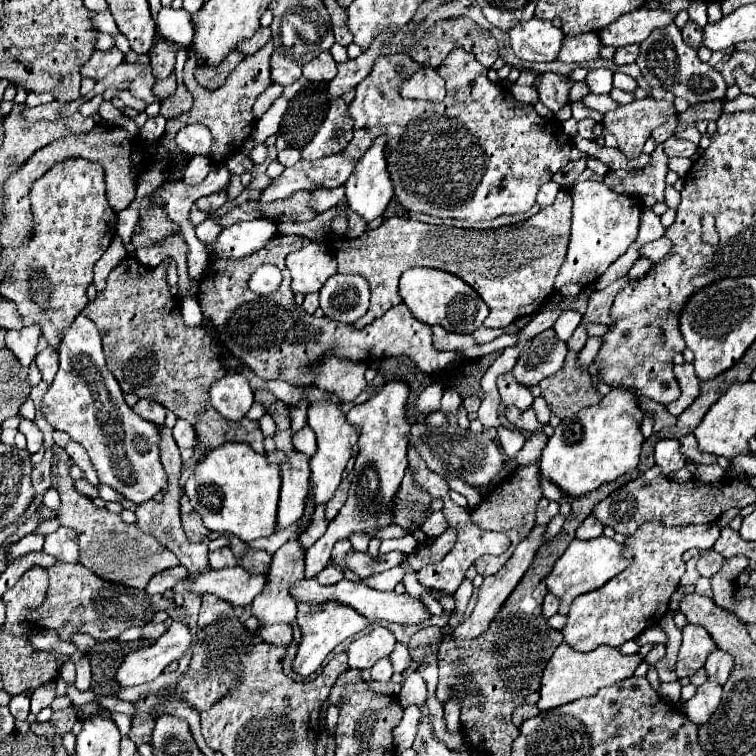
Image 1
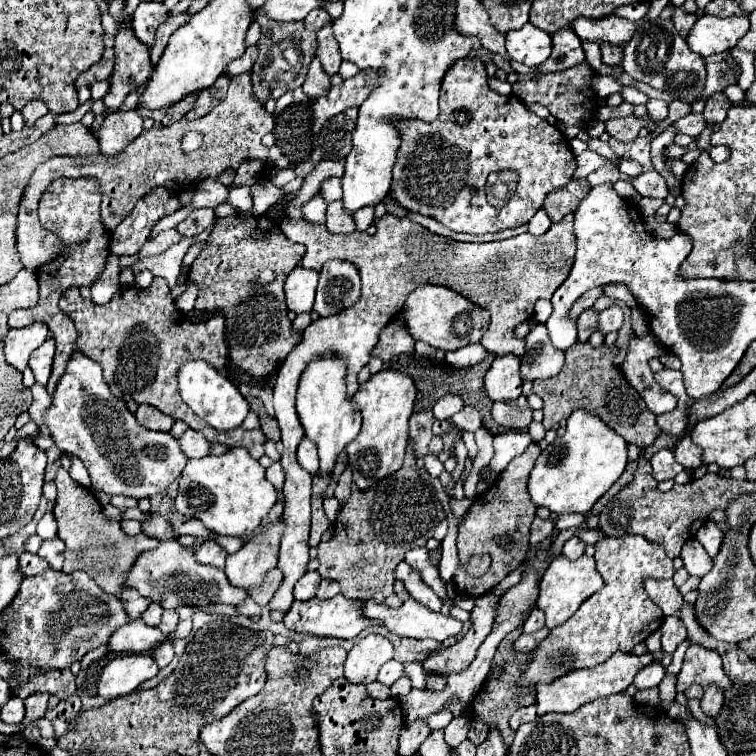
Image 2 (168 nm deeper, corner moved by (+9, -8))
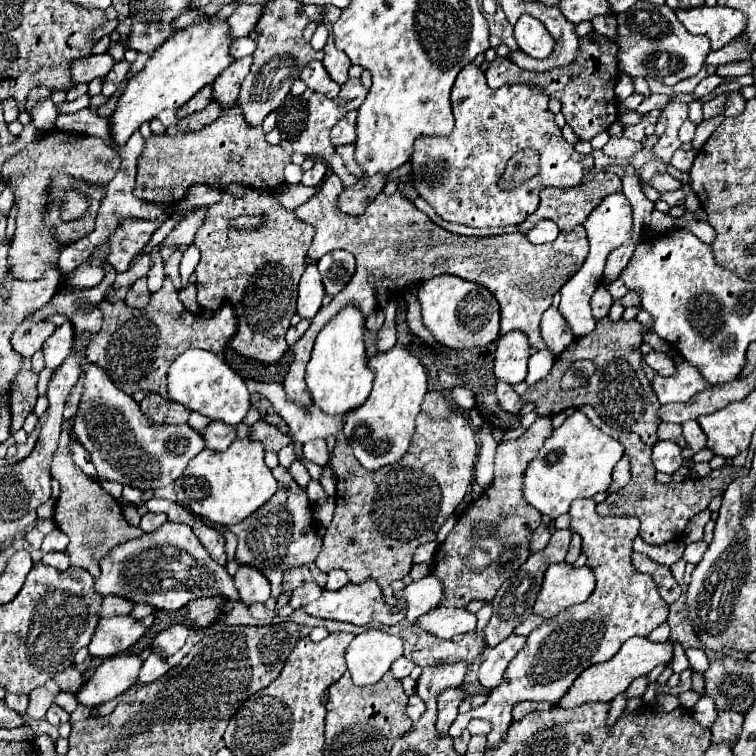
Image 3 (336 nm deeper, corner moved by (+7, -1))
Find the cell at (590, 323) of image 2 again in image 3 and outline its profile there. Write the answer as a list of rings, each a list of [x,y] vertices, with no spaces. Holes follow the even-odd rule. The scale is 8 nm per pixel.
[[[598,286],[592,296],[592,316],[594,320],[602,320],[612,306],[612,296],[608,294],[606,286]]]

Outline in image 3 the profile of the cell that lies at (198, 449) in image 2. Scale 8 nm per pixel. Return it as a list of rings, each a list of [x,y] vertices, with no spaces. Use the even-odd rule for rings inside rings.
[[[210,422],[202,432],[202,438],[206,442],[206,448],[210,450],[226,450],[236,440],[236,428],[226,426],[224,422]]]

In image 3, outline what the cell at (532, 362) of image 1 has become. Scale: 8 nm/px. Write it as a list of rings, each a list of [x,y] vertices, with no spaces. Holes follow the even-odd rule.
[[[548,308],[542,314],[540,334],[554,358],[558,358],[564,352],[564,348],[574,340],[570,330],[566,330],[566,322],[562,322],[562,314],[558,314],[556,308]]]

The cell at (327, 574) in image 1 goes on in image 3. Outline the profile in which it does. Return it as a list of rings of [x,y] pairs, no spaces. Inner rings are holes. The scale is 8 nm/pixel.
[[[332,570],[328,572],[328,582],[326,582],[326,590],[338,590],[342,586],[348,584],[348,576],[344,570]]]

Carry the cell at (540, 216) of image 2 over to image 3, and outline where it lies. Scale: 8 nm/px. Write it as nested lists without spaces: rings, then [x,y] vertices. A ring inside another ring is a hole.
[[[540,220],[530,232],[528,232],[528,240],[532,244],[544,244],[544,242],[552,242],[556,236],[560,234],[558,226],[550,220]]]

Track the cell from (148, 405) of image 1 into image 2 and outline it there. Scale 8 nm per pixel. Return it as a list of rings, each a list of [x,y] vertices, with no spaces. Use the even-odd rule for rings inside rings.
[[[140,405],[136,411],[136,419],[140,425],[144,425],[152,431],[170,431],[176,421],[172,415],[164,415],[160,409],[156,409],[152,405]]]

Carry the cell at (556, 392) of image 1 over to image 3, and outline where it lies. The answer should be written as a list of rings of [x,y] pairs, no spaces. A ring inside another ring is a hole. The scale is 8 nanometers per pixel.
[[[602,318],[602,322],[596,324],[594,332],[584,338],[576,338],[562,352],[562,356],[556,358],[550,374],[534,382],[532,386],[528,386],[522,398],[526,402],[534,402],[536,412],[540,416],[552,416],[564,408],[580,408],[584,404],[590,404],[592,408],[596,408],[600,418],[612,428],[636,432],[642,438],[642,442],[646,442],[648,446],[654,446],[658,442],[656,428],[660,422],[658,418],[660,404],[654,398],[650,380],[642,370],[642,354],[638,352],[640,344],[642,344],[642,326],[636,320],[610,322],[608,318]],[[576,360],[592,360],[596,364],[596,372],[586,386],[564,392],[560,388],[560,378],[566,372],[566,368]]]

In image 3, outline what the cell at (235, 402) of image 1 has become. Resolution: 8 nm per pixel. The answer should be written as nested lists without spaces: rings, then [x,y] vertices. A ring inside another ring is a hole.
[[[186,350],[172,362],[168,370],[168,392],[174,402],[184,404],[188,410],[200,412],[210,420],[222,420],[230,426],[240,424],[252,406],[244,380],[224,360],[208,350]]]

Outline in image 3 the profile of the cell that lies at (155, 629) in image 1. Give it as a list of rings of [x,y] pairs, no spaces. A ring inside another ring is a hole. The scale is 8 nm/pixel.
[[[132,616],[102,618],[88,646],[90,656],[108,658],[134,646],[146,634],[146,626]]]

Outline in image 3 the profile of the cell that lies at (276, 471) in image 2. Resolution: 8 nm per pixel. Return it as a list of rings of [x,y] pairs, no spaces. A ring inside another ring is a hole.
[[[284,466],[272,468],[272,474],[278,480],[278,494],[274,494],[274,498],[266,502],[266,510],[258,510],[258,514],[252,514],[238,526],[230,526],[230,530],[238,536],[236,562],[258,566],[258,570],[262,570],[270,580],[272,596],[276,598],[280,594],[282,572],[290,566],[314,562],[322,550],[322,540],[316,536],[316,528],[312,526],[312,504],[304,490],[290,478]]]

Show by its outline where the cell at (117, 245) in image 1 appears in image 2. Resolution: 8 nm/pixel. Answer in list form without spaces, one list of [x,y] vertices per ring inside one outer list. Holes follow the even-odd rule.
[[[110,255],[108,261],[106,261],[106,269],[104,269],[104,273],[102,273],[100,279],[92,285],[92,301],[94,301],[94,303],[98,303],[98,305],[106,305],[106,303],[114,297],[114,293],[120,289],[118,275],[120,275],[118,257]]]

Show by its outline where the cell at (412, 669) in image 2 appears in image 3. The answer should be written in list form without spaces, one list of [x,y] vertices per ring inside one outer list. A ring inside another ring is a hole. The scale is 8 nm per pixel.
[[[446,688],[438,694],[438,718],[436,718],[436,732],[438,736],[446,736],[450,724],[458,716],[458,706],[462,702],[462,692],[458,688]]]

